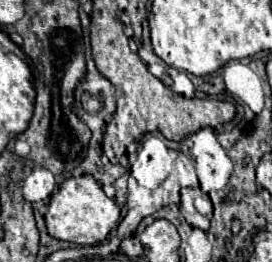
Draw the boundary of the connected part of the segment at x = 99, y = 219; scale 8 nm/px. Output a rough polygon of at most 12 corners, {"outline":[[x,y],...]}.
{"outline":[[91,175],[67,177],[45,213],[51,237],[101,243],[119,207]]}

